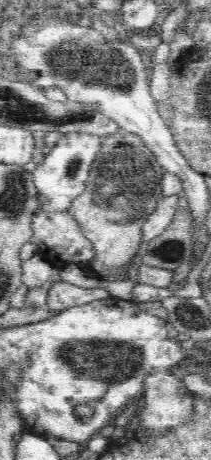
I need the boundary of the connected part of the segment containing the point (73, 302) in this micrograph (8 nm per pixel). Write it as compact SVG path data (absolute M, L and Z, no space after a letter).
M59 280L53 282L53 286L51 286L47 308L54 312L63 312L69 308L84 306L100 299L111 299L112 296L108 291L107 286L99 289L86 289Z

